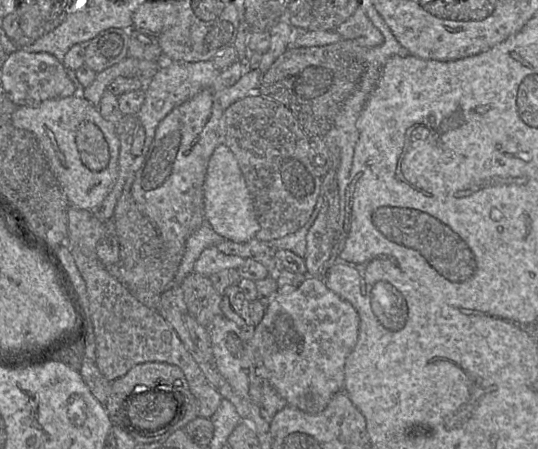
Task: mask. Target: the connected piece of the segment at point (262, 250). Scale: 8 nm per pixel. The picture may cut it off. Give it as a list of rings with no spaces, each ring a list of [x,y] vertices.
[[[255,238],[243,243],[225,240],[217,244],[216,247],[227,255],[236,255],[244,259],[257,261],[263,264],[270,274],[277,273],[280,270],[275,257],[276,249],[269,242],[263,242]]]

